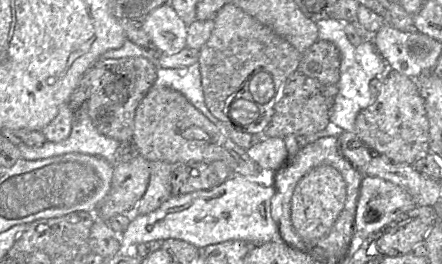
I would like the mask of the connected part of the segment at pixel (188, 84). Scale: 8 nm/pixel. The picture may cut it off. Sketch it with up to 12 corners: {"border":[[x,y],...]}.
{"border":[[198,62],[158,68],[152,87],[182,93],[222,129],[225,122],[206,107]]}

